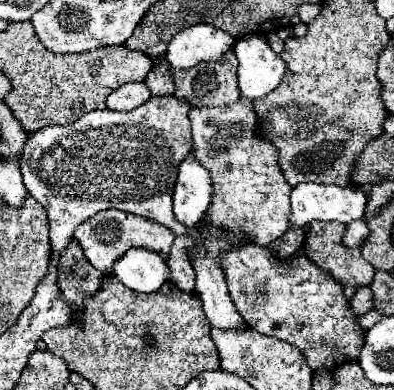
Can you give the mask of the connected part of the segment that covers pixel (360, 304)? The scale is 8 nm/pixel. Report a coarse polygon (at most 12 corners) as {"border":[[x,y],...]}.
{"border":[[369,286],[355,292],[351,308],[361,316],[373,308]]}

